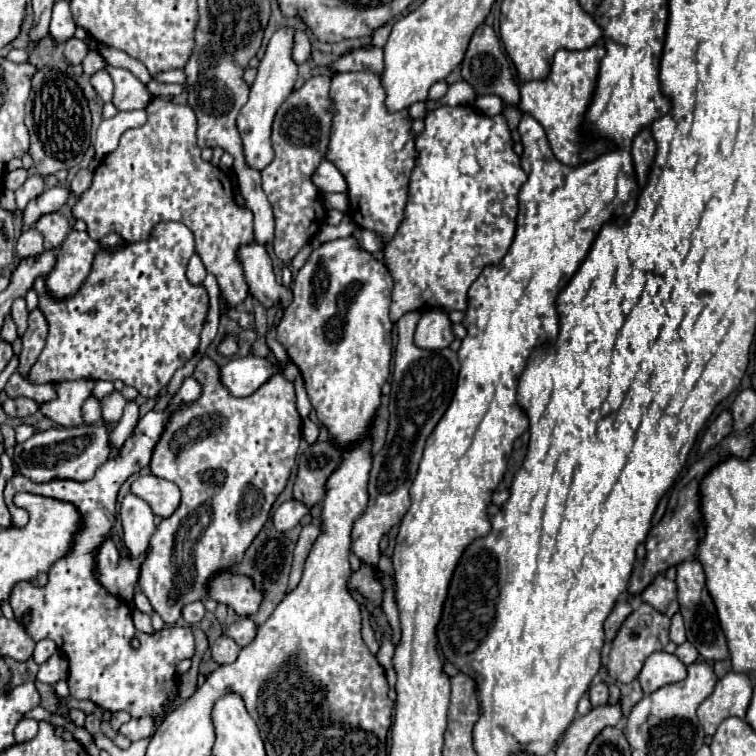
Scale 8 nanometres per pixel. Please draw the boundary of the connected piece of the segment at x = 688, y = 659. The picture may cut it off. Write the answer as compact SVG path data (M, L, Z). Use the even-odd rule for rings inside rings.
M689 642L679 644L679 646L677 646L677 650L675 650L675 656L677 656L685 666L693 664L693 662L699 658L697 650L695 650L695 648L693 648L693 644L689 644Z

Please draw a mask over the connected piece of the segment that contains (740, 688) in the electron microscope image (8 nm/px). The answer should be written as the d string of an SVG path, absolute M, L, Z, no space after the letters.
M727 672L721 680L717 680L711 696L697 708L697 716L705 734L713 736L717 726L729 716L745 718L751 692L751 680L745 674Z

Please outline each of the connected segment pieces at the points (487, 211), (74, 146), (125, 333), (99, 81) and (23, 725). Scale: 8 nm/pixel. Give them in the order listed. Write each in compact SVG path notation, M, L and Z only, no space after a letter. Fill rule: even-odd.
M441 106L429 112L429 116L425 118L425 130L417 136L415 146L419 150L417 156L417 164L413 168L411 174L411 182L409 182L409 202L405 206L405 218L395 234L395 238L383 248L383 264L389 268L395 286L393 286L393 304L391 304L391 312L389 318L391 322L397 322L403 314L411 312L411 310L421 310L421 306L435 306L435 308L443 308L446 312L465 311L469 306L469 288L471 284L477 280L477 276L483 272L485 266L491 264L499 264L503 260L503 256L507 254L509 246L513 244L515 238L515 218L517 218L517 194L519 188L525 184L527 176L519 164L519 156L513 152L513 140L511 140L511 132L509 126L505 122L503 116L481 116L479 112L475 112L475 108L471 106Z
M41 66L31 78L31 94L25 104L25 126L31 136L29 154L41 176L57 174L63 168L79 166L89 148L91 110L79 84L51 66Z
M165 222L165 224L159 224L155 230L153 230L153 238L151 240L143 240L143 242L135 242L135 244L125 244L125 246L117 246L115 250L107 252L103 250L97 258L95 258L95 264L93 264L93 270L89 274L89 278L85 280L85 284L81 286L81 290L77 292L77 296L69 298L69 300L53 300L47 292L45 292L45 280L37 280L37 284L33 286L37 292L39 292L39 308L45 312L45 318L49 322L49 336L47 336L47 344L37 360L37 364L31 368L31 374L29 374L29 380L33 384L51 384L51 382L63 382L63 380L79 380L79 378L93 378L93 380L123 380L127 386L133 386L137 388L137 392L145 398L155 398L157 392L169 384L171 376L175 374L177 368L181 368L193 354L195 350L199 348L199 334L201 334L201 328L203 328L203 322L207 318L207 312L209 312L209 294L207 290L199 284L191 284L185 276L187 272L187 262L193 254L193 234L187 226L179 224L179 222Z
M105 70L93 74L91 76L91 84L99 92L99 96L103 98L103 102L111 102L113 100L113 78Z
M22 719L15 727L16 743L23 743L25 740L31 740L38 732L38 722L34 719Z

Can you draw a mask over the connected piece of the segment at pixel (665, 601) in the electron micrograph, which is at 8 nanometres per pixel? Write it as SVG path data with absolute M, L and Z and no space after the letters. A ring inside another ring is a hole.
M663 574L655 578L655 582L641 594L641 600L657 608L661 614L667 614L669 618L679 612L679 602L677 602L677 584L667 580Z

